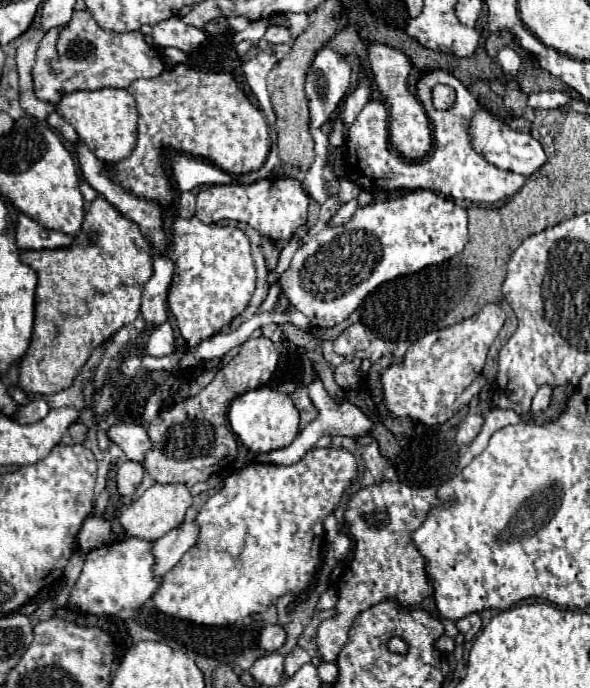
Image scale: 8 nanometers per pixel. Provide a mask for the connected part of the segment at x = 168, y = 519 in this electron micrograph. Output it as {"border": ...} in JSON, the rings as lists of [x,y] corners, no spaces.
{"border":[[[154,484],[138,500],[134,500],[132,504],[122,508],[120,524],[128,536],[152,542],[156,538],[162,538],[170,530],[178,528],[190,506],[192,506],[192,494],[186,486],[182,486],[182,484]]]}

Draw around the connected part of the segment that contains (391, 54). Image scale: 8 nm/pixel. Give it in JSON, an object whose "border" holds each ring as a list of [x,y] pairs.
{"border":[[[372,43],[368,46],[368,62],[372,74],[372,80],[384,102],[389,104],[389,142],[392,148],[408,158],[408,160],[422,160],[430,150],[432,150],[432,130],[430,120],[422,108],[422,104],[418,102],[414,94],[408,92],[408,74],[412,68],[410,58],[403,52],[393,49],[380,43]]]}

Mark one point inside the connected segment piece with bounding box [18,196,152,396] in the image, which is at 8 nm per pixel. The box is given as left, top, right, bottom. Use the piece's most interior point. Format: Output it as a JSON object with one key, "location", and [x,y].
{"location":[86,292]}

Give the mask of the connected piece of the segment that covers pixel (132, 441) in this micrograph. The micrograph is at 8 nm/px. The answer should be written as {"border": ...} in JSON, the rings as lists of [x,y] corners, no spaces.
{"border":[[[120,422],[114,428],[110,428],[108,438],[114,440],[124,450],[128,460],[142,462],[146,450],[150,448],[150,438],[148,438],[146,428],[138,426],[138,424],[124,424],[124,422]]]}

